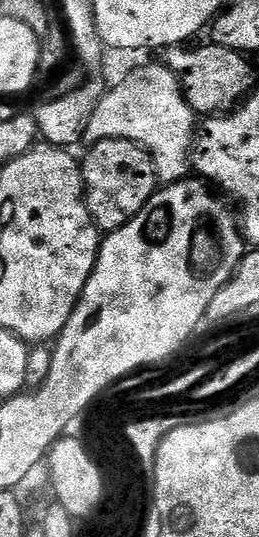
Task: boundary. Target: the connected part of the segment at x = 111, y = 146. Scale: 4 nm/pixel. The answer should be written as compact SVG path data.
M109 138L93 143L86 159L81 159L82 189L86 191L86 207L99 231L118 230L132 216L148 204L148 200L159 189L158 173L149 152L140 144L123 138Z

